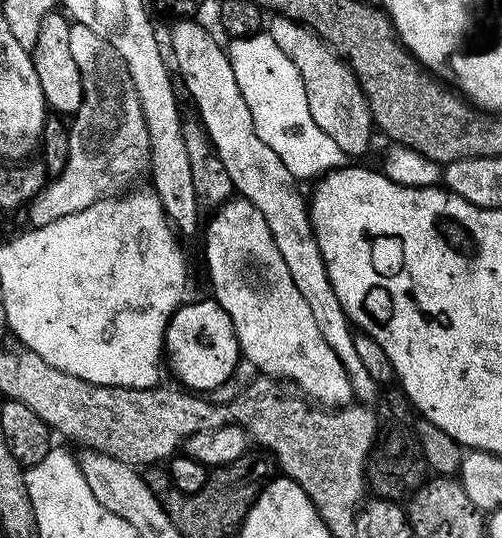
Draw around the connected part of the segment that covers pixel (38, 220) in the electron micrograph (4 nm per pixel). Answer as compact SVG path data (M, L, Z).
M72 22L69 29L69 54L81 73L81 89L83 100L81 109L70 120L69 130L69 161L59 175L54 176L44 187L43 192L32 199L25 214L31 218L31 227L44 227L61 217L69 217L73 213L81 213L81 209L89 209L102 199L118 197L132 186L131 182L139 174L148 170L151 161L151 145L149 143L149 129L141 111L141 101L137 97L137 89L133 89L133 77L129 77L129 69L125 61L121 61L121 53L105 41L105 37L97 37L93 29L86 25Z

